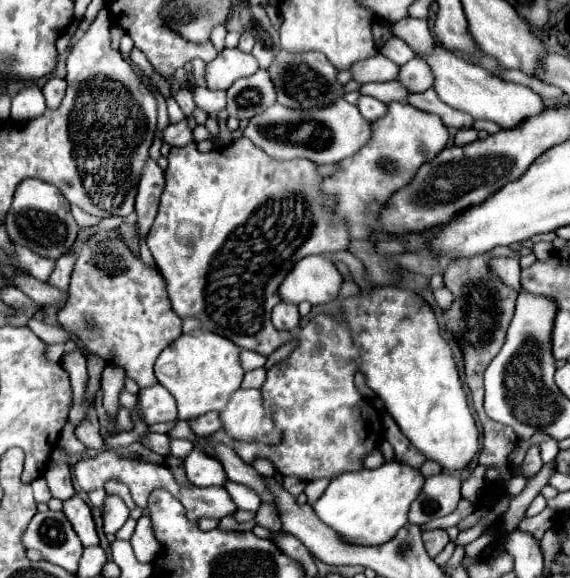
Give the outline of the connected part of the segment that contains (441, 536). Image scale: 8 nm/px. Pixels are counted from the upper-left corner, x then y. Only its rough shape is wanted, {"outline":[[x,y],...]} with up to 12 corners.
{"outline":[[425,530],[423,544],[435,558],[449,544],[445,530]]}

